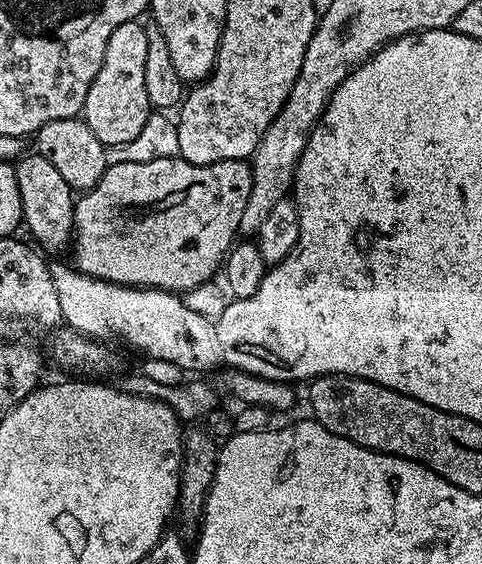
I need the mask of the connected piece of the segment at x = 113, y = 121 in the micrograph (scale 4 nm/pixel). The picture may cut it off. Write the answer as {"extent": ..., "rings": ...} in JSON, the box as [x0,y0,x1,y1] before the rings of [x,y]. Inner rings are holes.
{"extent":[82,19,150,147],"rings":[[[131,19],[118,25],[118,29],[110,33],[110,41],[106,41],[106,57],[102,57],[102,69],[98,69],[98,77],[94,77],[90,93],[86,93],[82,118],[86,125],[90,125],[98,141],[102,141],[105,147],[112,147],[126,145],[138,137],[149,114],[150,104],[146,97],[146,26]]]}

